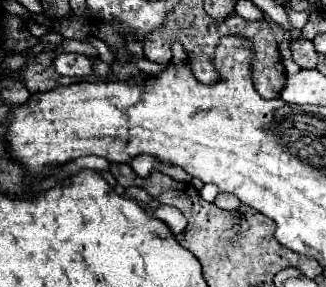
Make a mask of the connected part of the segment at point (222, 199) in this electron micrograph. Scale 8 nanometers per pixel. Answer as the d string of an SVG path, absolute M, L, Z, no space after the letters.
M218 193L218 197L216 197L216 201L214 201L220 209L236 209L238 207L238 199L236 199L236 195L224 195L224 193Z

